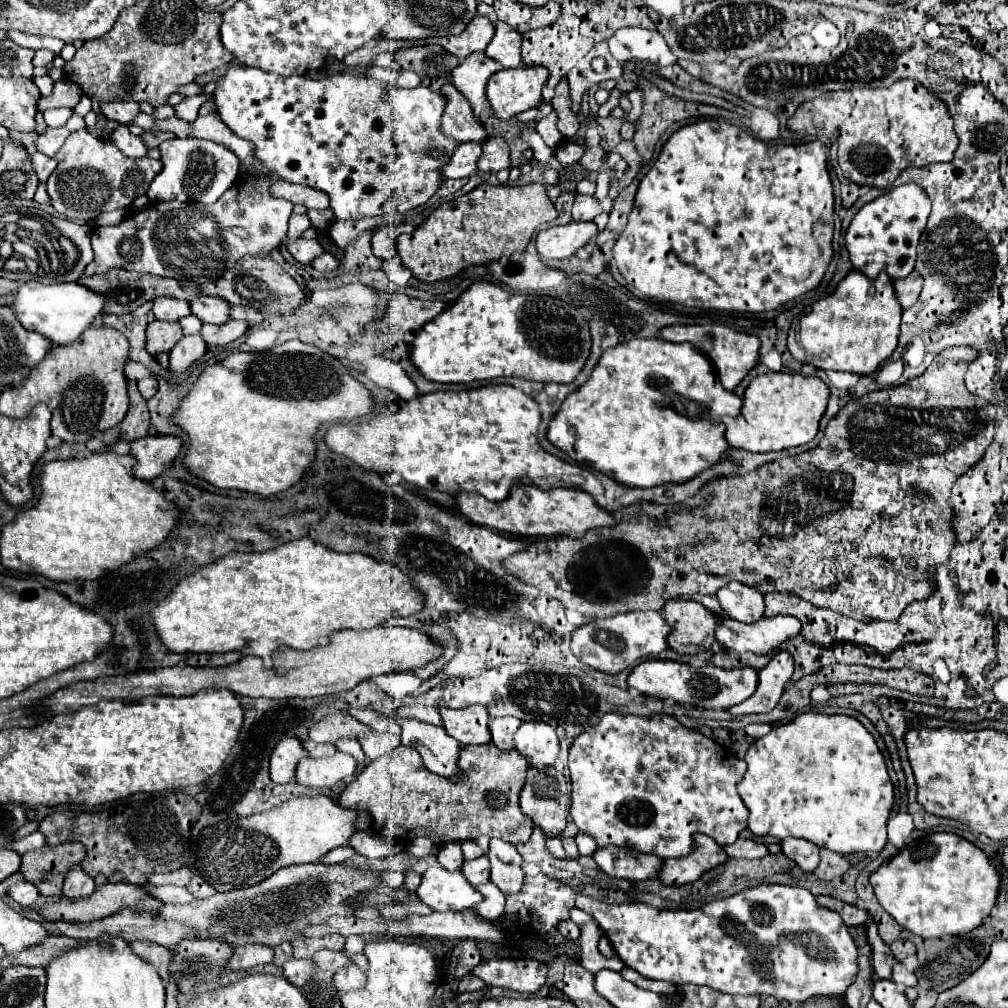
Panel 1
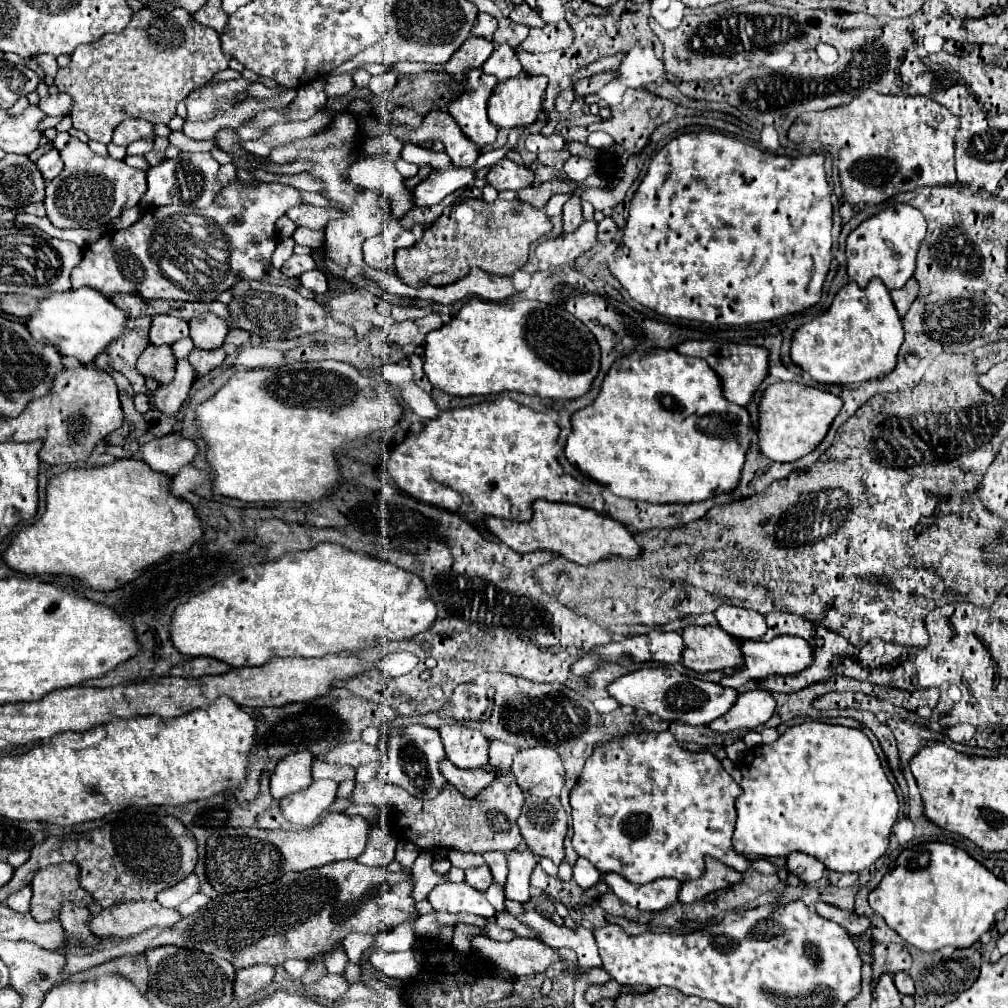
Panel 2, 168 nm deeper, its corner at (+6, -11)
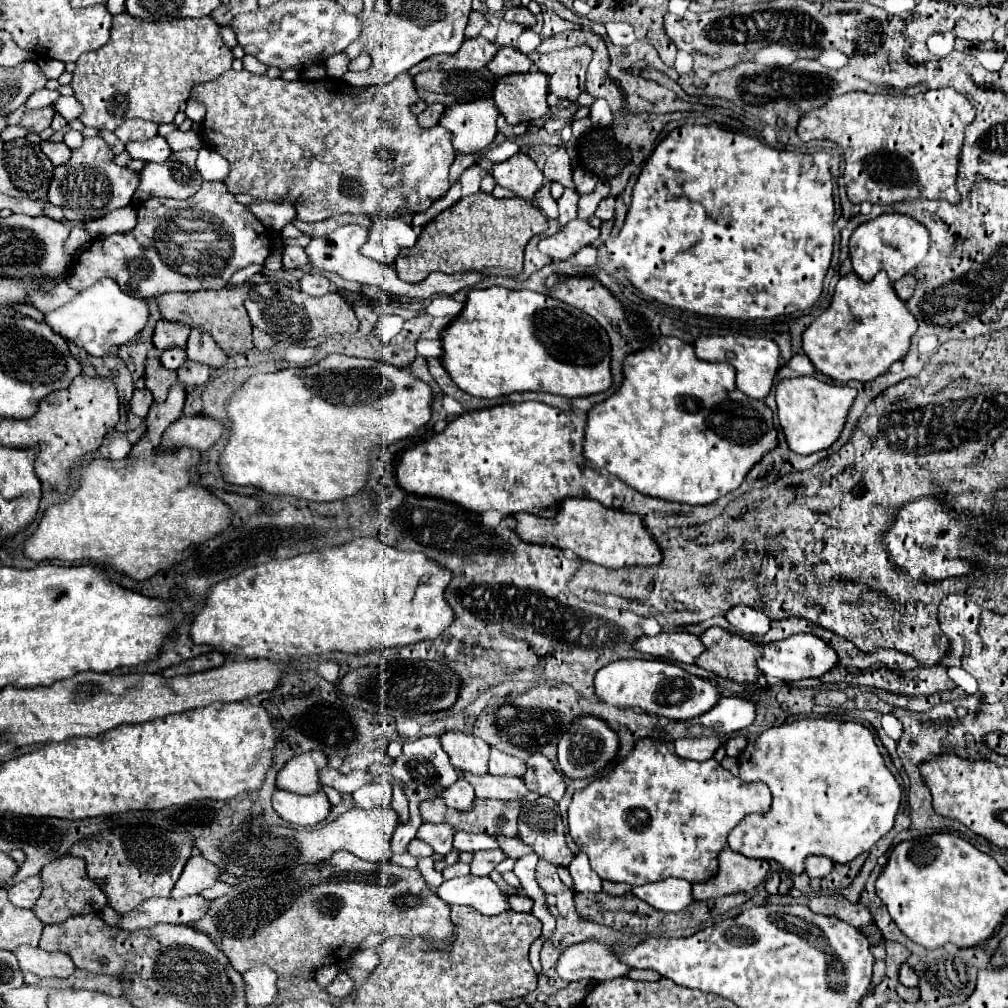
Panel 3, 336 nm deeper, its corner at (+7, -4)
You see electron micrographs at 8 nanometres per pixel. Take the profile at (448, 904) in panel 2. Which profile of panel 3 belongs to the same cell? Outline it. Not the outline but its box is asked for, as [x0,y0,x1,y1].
[436,877,510,915]

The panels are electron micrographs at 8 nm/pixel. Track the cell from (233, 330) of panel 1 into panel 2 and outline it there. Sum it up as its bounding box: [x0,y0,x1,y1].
[189,348,225,376]

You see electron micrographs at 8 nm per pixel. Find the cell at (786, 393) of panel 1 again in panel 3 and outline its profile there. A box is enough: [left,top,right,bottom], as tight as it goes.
[776,377,858,455]

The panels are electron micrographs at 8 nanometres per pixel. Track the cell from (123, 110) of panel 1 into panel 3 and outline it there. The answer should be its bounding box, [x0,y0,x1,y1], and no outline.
[116,119,158,143]

